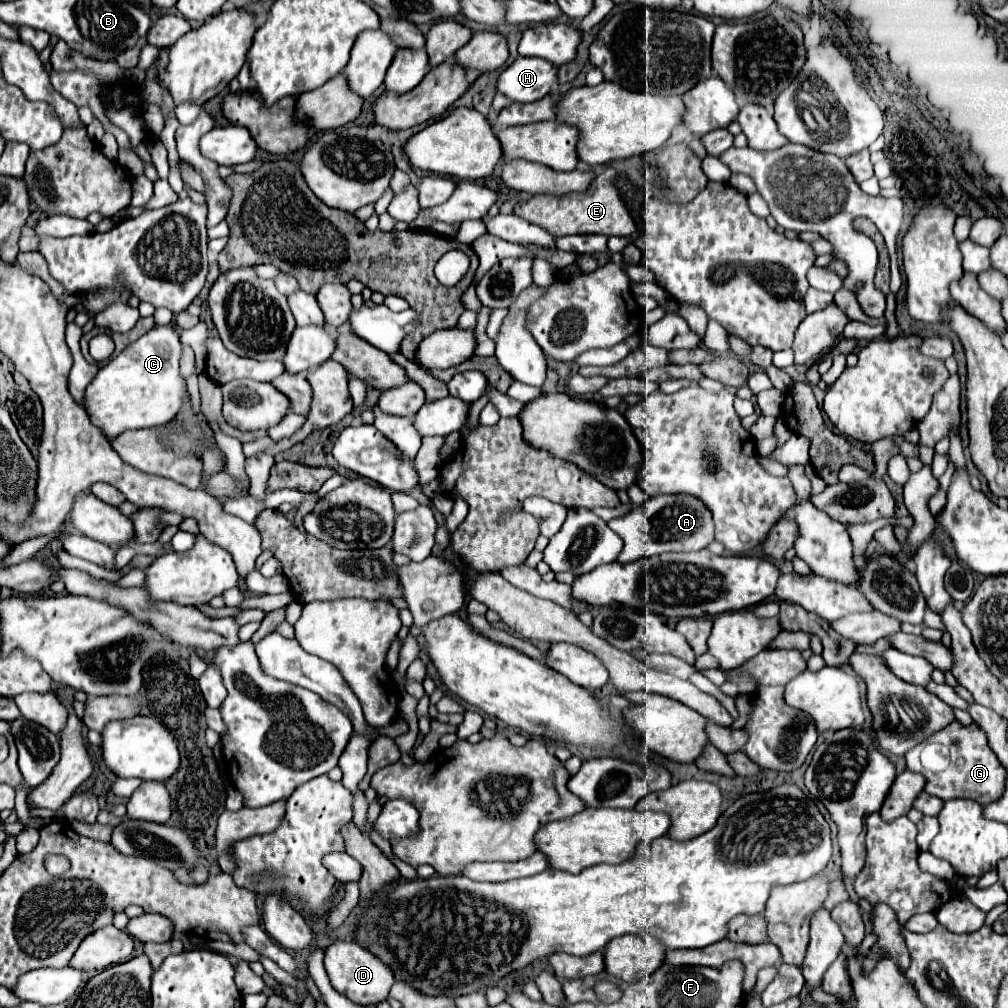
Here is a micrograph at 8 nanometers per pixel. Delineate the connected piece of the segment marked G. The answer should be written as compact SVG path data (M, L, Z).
M957 719L953 723L949 723L947 727L943 727L941 731L935 731L933 735L929 735L923 743L943 743L951 749L951 765L941 771L941 773L933 773L927 771L921 761L919 761L919 753L921 753L921 743L917 747L913 747L911 751L907 751L905 759L907 759L907 769L925 775L927 785L925 791L943 799L943 801L951 801L951 799L973 799L980 805L987 805L993 802L993 799L1001 797L1001 791L1005 787L1005 767L1001 767L997 755L993 755L993 751L989 751L985 733L973 723L973 725L961 725Z

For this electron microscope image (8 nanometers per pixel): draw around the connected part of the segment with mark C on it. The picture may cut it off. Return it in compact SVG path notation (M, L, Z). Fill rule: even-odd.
M171 325L155 327L99 369L85 391L85 409L107 439L127 429L143 429L169 423L181 409L187 383L179 373L183 347Z

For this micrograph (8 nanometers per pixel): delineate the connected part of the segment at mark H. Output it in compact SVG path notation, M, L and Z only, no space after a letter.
M517 57L497 79L497 91L515 103L533 103L551 91L557 69L539 57Z

